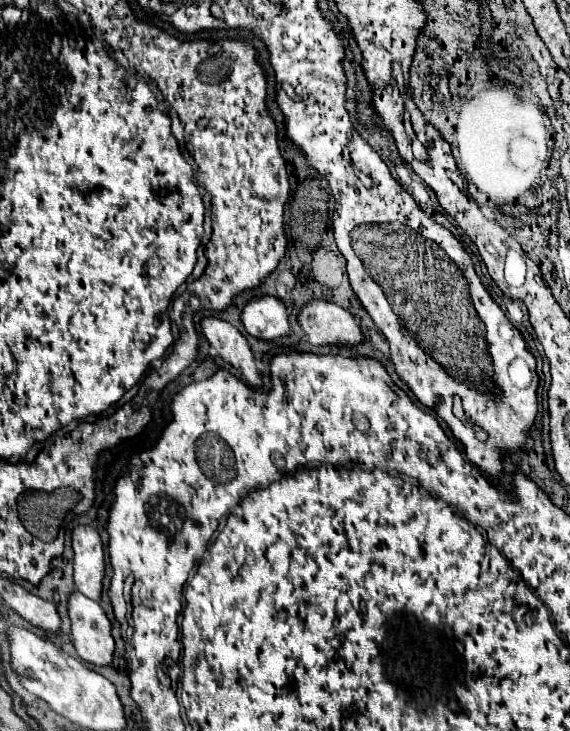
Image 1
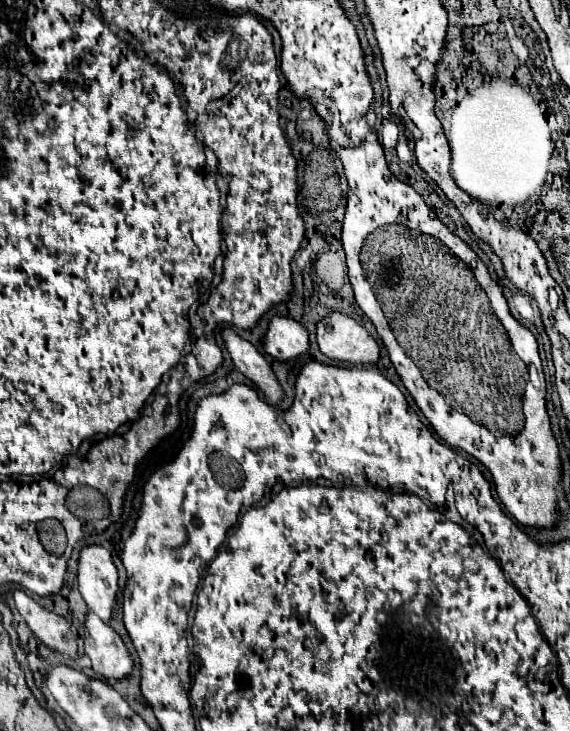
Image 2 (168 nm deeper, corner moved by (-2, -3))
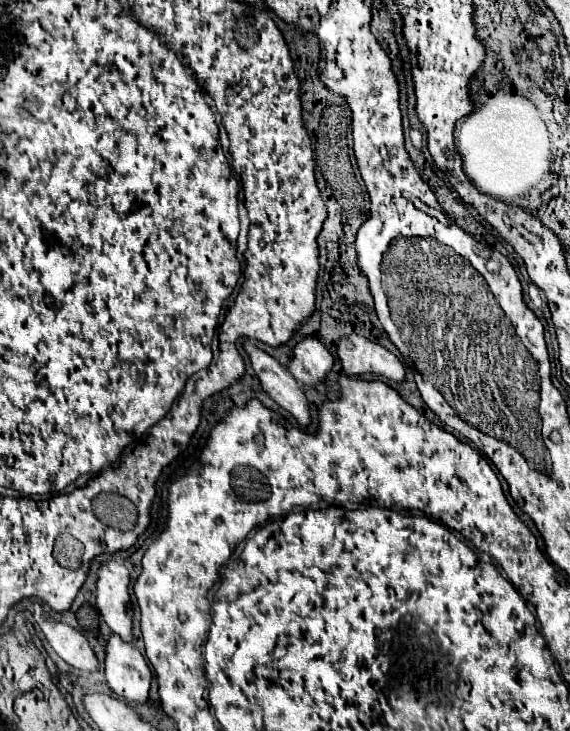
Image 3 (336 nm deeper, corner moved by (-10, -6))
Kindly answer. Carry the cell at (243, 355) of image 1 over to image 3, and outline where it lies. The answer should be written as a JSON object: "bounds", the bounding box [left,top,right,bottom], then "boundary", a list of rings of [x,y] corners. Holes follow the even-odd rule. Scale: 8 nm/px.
{"bounds":[243,343,309,425],"boundary":[[[243,343],[243,349],[249,355],[251,367],[257,379],[261,381],[261,387],[267,391],[267,395],[277,405],[287,409],[301,425],[309,425],[307,399],[299,383],[295,381],[295,377],[291,377],[291,373],[277,359],[273,359],[269,353],[259,349],[257,345]]]}

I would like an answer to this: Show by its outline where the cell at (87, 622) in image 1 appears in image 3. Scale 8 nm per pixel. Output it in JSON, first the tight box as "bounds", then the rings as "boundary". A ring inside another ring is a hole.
{"bounds":[105,633,153,703],"boundary":[[[115,633],[105,645],[105,677],[119,697],[137,703],[147,701],[153,673],[143,655]]]}

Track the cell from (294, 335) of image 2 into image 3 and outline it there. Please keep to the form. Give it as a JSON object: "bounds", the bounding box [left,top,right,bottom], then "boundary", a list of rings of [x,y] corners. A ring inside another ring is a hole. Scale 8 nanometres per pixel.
{"bounds":[287,335,333,385],"boundary":[[[307,335],[295,345],[287,369],[299,383],[317,385],[317,381],[321,383],[325,379],[331,365],[333,365],[333,357],[325,349],[321,339]]]}

